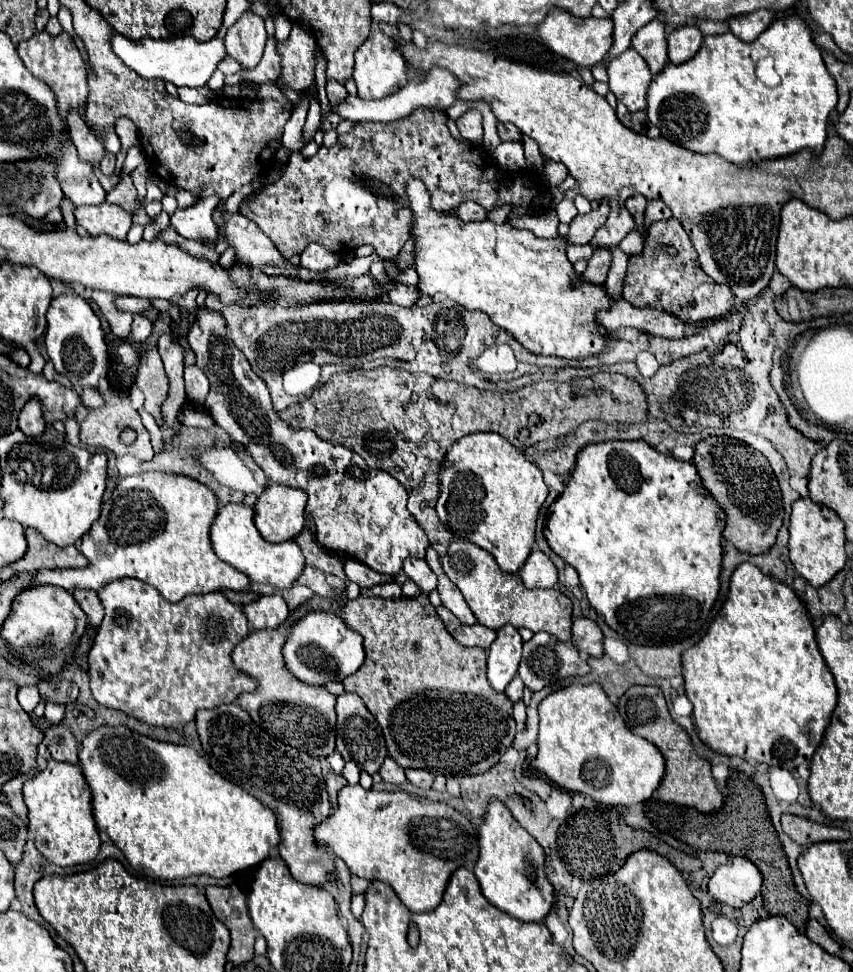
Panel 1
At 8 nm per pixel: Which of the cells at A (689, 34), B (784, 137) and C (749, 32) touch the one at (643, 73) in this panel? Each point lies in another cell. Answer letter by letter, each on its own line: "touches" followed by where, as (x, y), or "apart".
A: apart
B: touches (647, 93)
C: apart

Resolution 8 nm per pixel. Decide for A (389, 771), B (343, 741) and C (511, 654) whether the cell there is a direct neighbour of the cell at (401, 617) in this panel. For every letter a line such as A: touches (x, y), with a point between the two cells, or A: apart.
A: touches (396, 762)
B: touches (373, 716)
C: touches (486, 676)

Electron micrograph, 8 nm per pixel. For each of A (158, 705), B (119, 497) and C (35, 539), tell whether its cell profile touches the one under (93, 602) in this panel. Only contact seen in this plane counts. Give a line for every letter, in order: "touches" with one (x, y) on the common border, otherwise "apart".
A: touches (103, 608)
B: touches (86, 589)
C: apart

